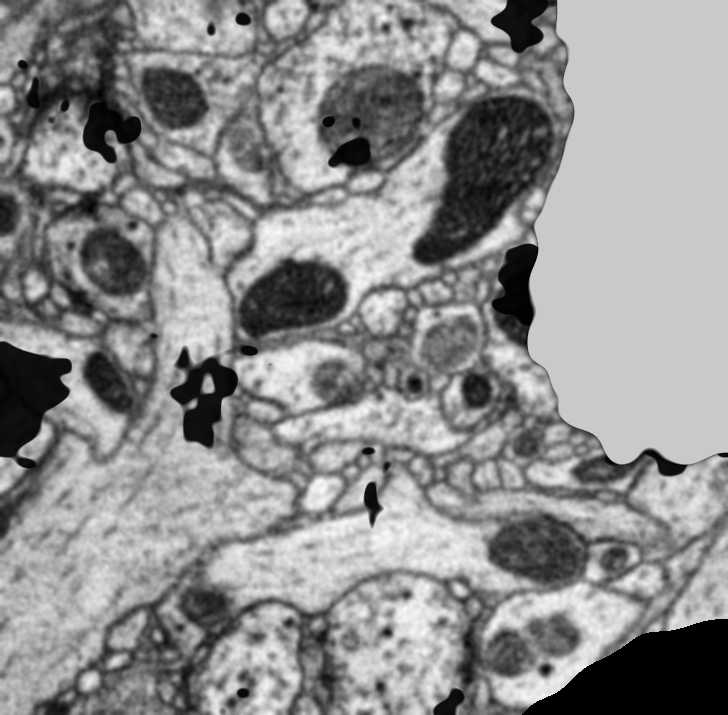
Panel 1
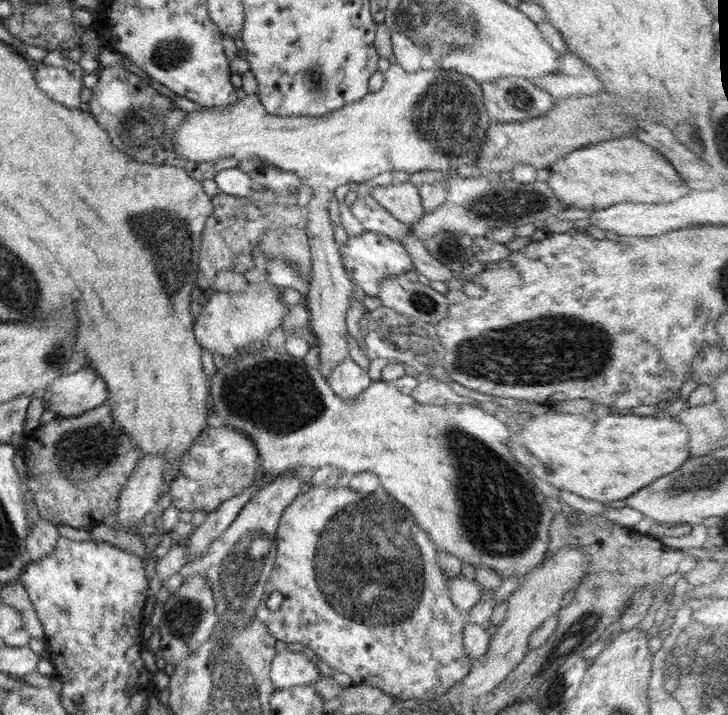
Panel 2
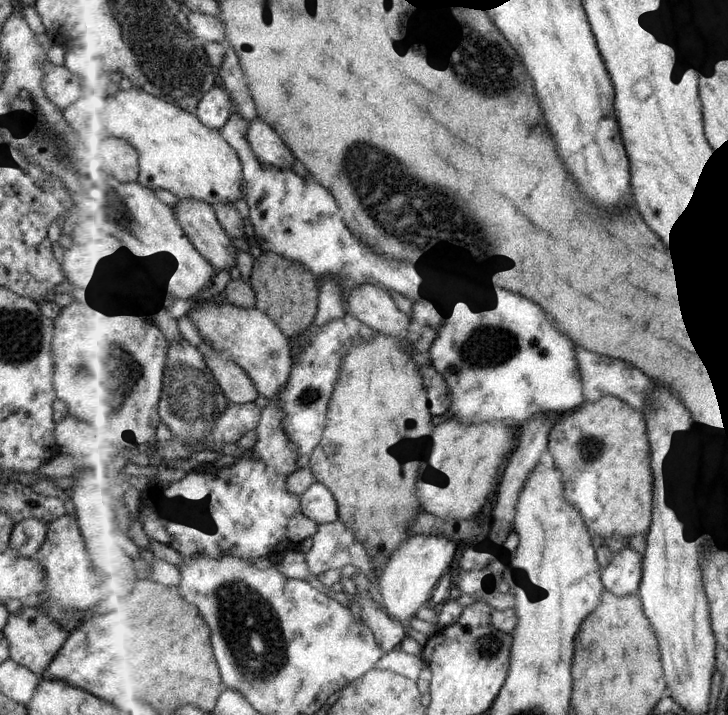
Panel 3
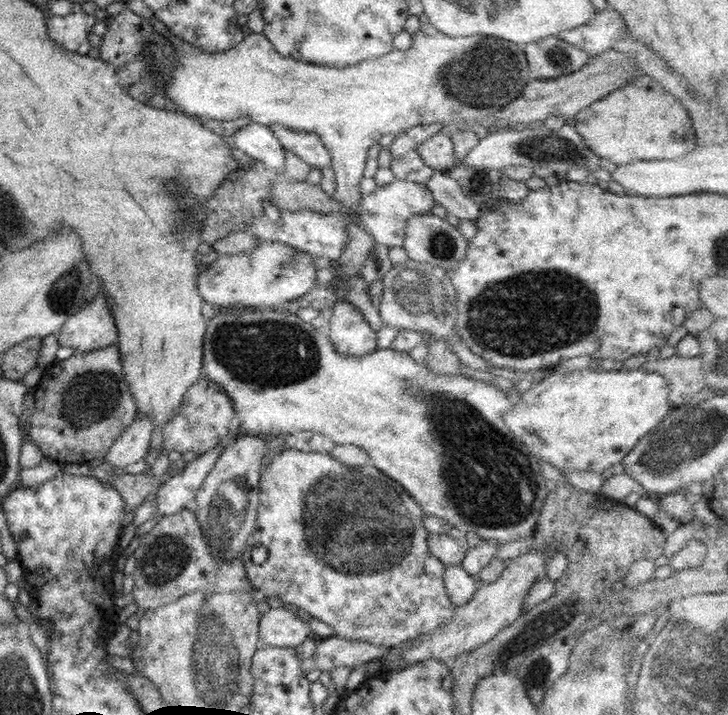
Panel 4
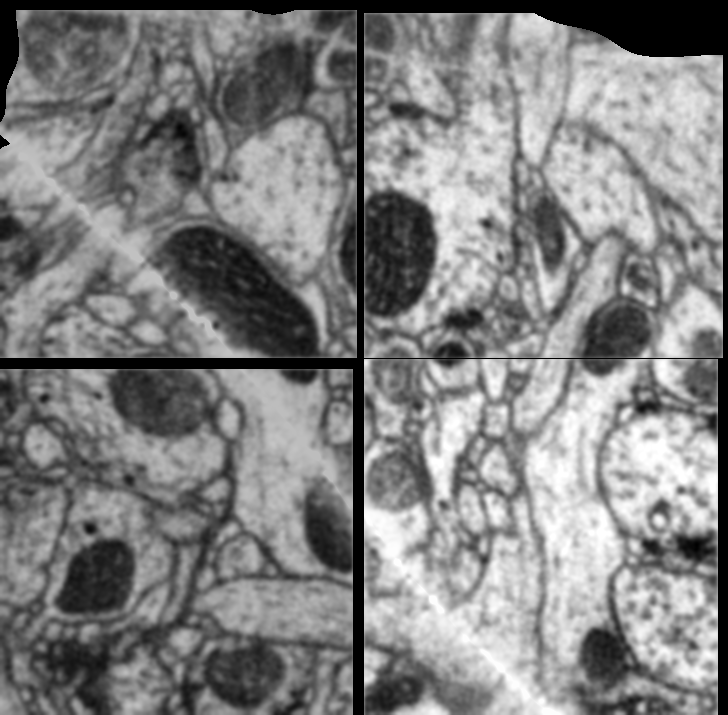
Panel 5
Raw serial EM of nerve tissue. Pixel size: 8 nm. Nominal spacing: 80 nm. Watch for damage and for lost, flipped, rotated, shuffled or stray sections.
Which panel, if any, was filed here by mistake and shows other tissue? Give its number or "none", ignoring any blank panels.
3

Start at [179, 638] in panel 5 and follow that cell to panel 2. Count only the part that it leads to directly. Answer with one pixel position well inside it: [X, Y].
[139, 497]

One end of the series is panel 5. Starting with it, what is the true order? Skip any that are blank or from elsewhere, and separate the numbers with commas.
5, 1, 4, 2

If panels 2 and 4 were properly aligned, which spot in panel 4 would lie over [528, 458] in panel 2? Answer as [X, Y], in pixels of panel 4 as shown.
[533, 435]

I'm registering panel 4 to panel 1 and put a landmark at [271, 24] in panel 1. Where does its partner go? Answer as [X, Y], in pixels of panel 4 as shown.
[266, 624]

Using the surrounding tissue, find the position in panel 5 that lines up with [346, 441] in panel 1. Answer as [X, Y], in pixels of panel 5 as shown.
[453, 487]

